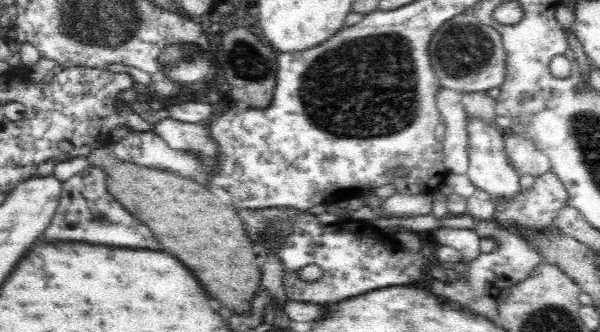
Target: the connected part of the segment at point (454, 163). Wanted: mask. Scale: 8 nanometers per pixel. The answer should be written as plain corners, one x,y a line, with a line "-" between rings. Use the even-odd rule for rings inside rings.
439,85
435,94
435,107
444,126
442,158
449,173
465,174
468,168
466,152
466,114
461,94

